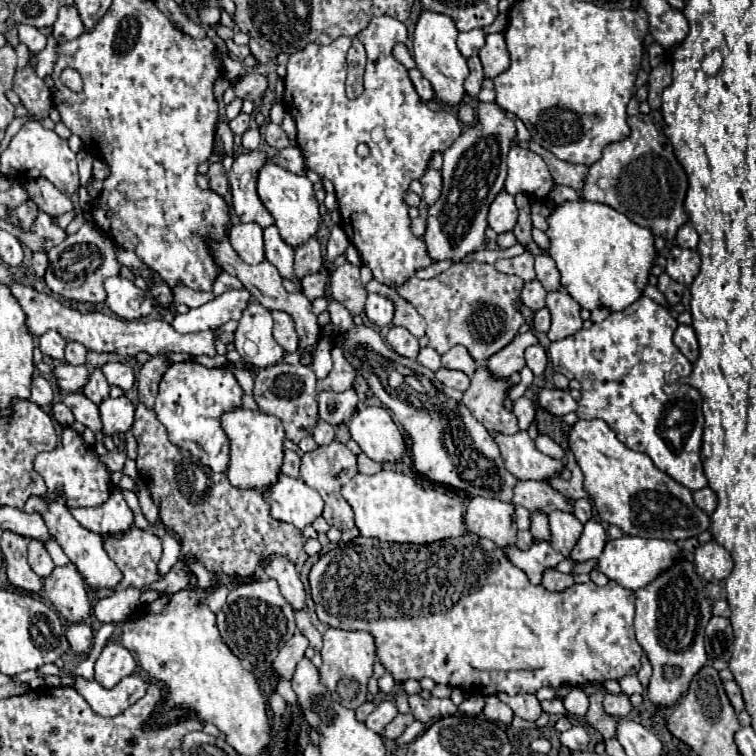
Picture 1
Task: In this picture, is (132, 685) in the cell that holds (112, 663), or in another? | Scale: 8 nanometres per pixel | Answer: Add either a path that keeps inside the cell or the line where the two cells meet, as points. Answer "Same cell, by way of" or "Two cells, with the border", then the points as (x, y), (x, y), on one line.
Two cells, with the border (93, 678), (101, 686), (109, 689), (116, 686), (123, 678), (138, 671)

